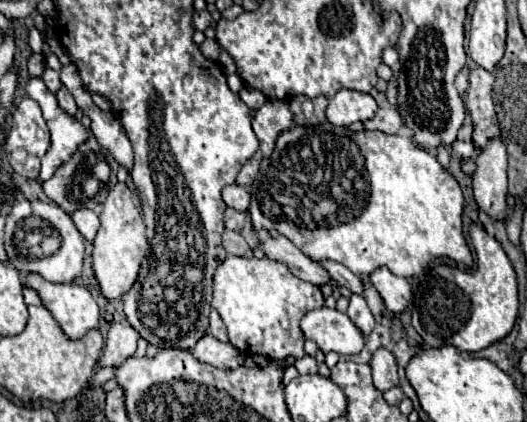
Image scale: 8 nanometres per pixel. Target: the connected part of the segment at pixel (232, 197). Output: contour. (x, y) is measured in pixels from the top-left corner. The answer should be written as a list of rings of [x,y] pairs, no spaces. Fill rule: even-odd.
[[[233,183],[233,185],[227,185],[225,189],[223,189],[223,201],[229,205],[229,207],[233,207],[233,209],[237,209],[237,211],[247,211],[249,209],[249,193],[245,191],[245,187],[241,187],[241,185],[237,185],[237,183]]]

